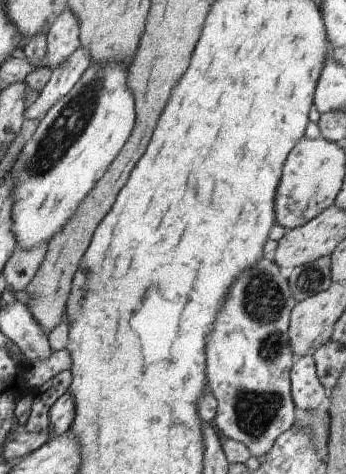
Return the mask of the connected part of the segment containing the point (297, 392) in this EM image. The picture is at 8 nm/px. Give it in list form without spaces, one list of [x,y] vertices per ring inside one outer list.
[[[312,355],[294,360],[290,370],[290,389],[296,408],[301,410],[317,409],[328,396],[326,388],[320,383]]]

